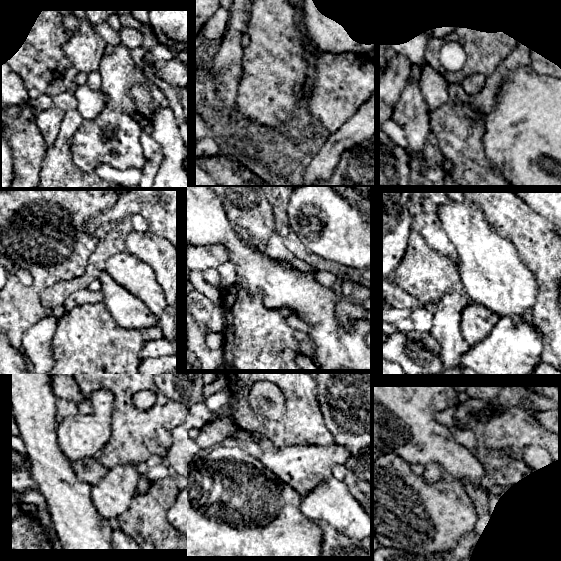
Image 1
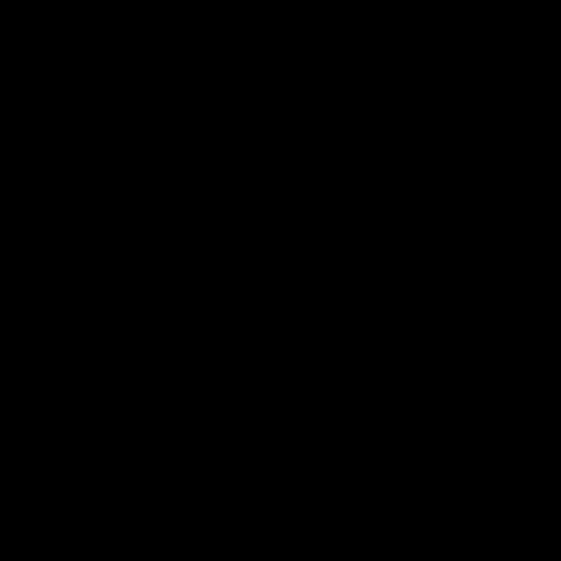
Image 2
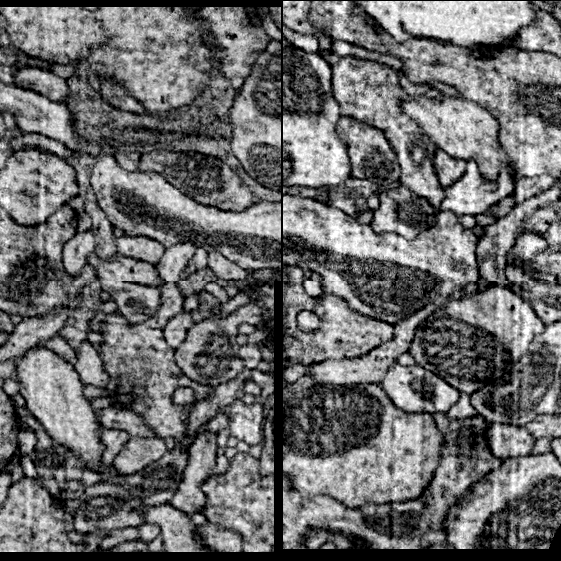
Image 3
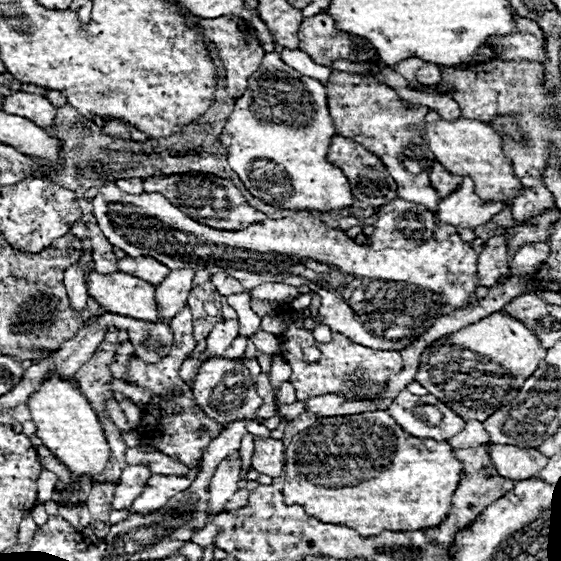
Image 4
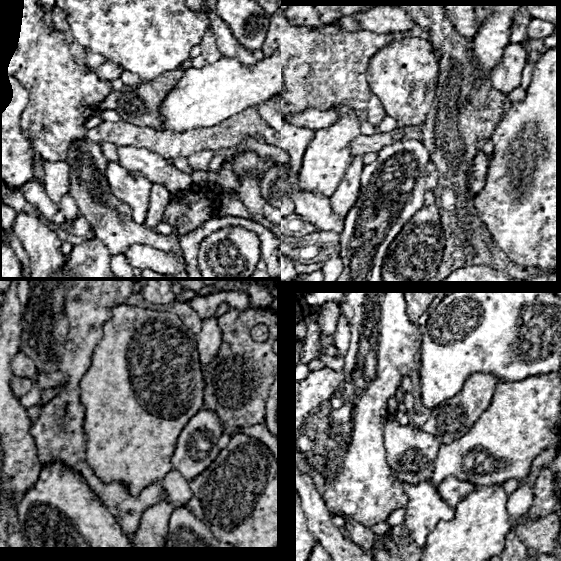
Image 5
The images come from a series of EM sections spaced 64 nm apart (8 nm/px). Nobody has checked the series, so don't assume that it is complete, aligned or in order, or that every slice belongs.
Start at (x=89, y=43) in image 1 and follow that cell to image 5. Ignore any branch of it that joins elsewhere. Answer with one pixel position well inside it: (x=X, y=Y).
(x=462, y=12)

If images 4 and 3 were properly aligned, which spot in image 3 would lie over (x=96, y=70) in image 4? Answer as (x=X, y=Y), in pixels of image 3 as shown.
(x=102, y=46)

